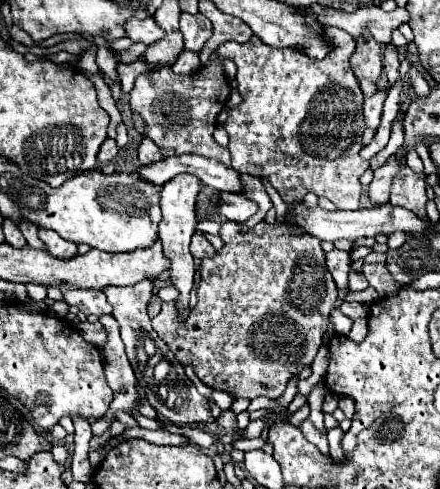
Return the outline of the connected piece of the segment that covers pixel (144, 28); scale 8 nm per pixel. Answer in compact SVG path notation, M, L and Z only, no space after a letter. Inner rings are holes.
M152 17L146 19L130 19L130 23L126 23L126 37L132 39L134 43L156 43L158 39L164 37L164 31L156 25L156 21Z

